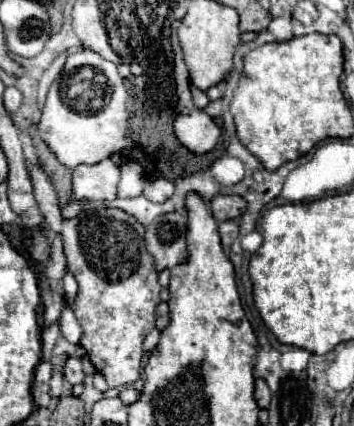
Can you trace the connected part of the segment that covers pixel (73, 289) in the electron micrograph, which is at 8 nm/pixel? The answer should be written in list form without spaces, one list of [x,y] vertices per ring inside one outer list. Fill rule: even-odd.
[[[67,273],[63,277],[63,291],[65,291],[65,303],[67,303],[67,307],[73,307],[75,297],[77,297],[77,281],[75,281],[75,277],[71,273]]]

